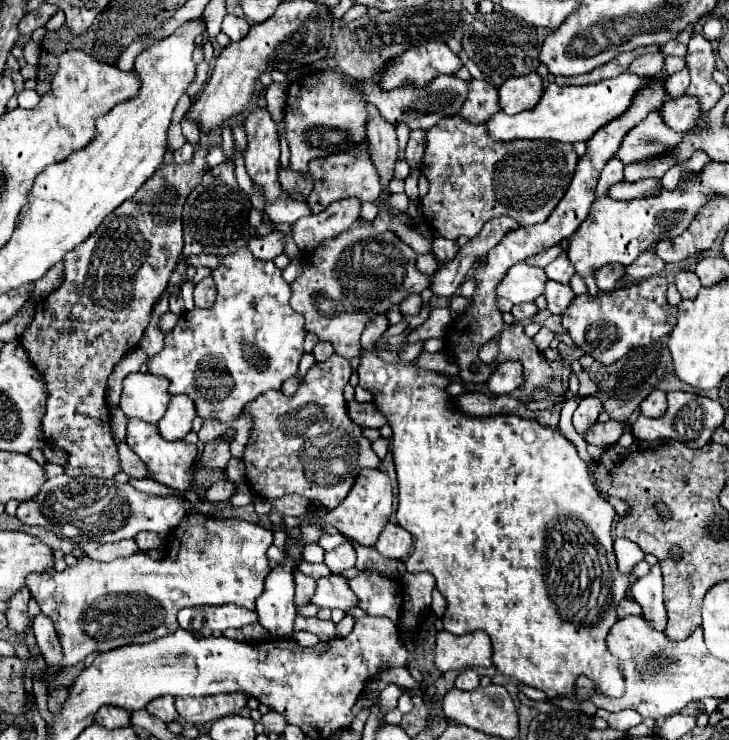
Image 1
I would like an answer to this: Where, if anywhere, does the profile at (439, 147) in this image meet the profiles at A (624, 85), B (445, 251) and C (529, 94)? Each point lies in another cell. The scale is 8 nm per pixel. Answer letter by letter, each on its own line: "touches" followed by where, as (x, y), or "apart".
A: touches (523, 138)
B: touches (445, 237)
C: apart

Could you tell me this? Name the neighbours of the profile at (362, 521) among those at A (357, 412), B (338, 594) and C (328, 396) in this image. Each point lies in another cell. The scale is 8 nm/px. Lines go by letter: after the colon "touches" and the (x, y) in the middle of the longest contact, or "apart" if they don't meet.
A: apart
B: apart
C: touches (352, 485)

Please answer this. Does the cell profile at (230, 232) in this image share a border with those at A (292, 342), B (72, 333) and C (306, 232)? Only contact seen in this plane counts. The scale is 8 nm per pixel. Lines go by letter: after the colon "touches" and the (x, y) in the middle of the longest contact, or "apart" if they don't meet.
A: touches (234, 251)
B: touches (182, 210)
C: apart

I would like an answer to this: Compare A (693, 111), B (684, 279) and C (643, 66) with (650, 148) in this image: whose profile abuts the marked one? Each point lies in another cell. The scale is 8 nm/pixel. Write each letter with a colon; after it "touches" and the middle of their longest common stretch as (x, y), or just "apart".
A: touches (669, 125)
B: apart
C: apart

